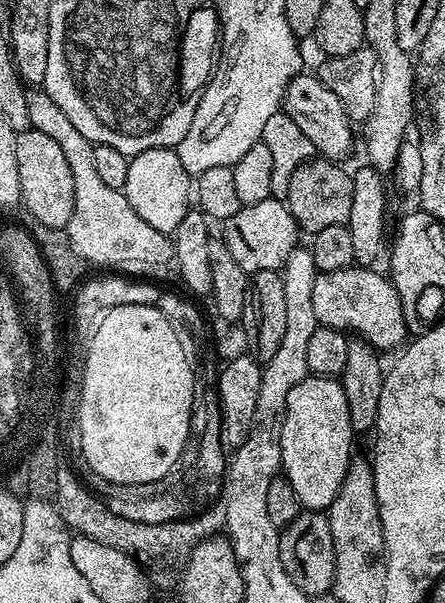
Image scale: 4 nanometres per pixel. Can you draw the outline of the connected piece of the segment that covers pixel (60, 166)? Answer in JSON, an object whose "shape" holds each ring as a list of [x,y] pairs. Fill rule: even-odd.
{"shape":[[[28,129],[16,135],[16,154],[18,155],[18,179],[20,180],[20,200],[28,208],[28,213],[38,219],[38,223],[46,223],[46,227],[67,230],[70,215],[74,215],[74,175],[70,175],[70,167],[66,163],[66,155],[62,155],[62,147],[50,135],[42,135],[42,131]]]}

